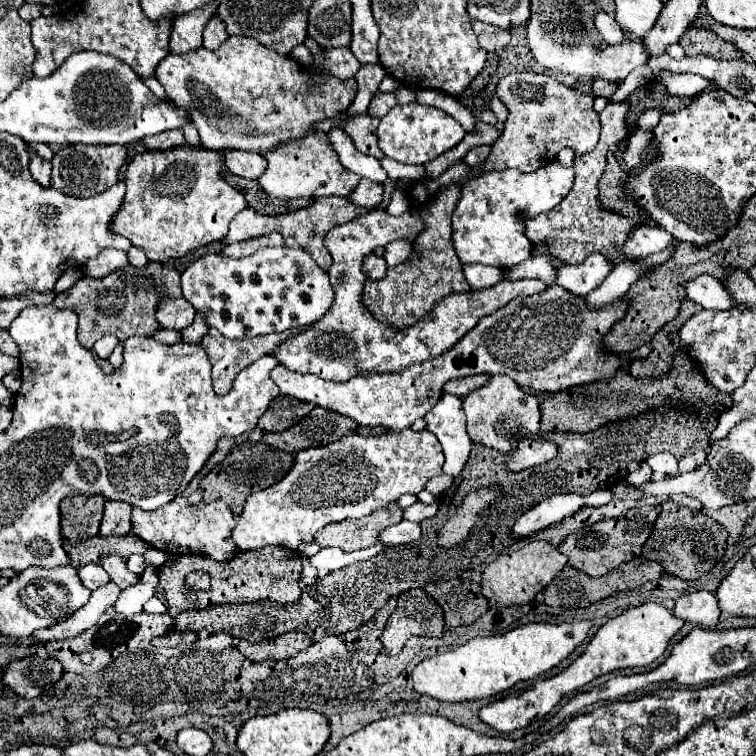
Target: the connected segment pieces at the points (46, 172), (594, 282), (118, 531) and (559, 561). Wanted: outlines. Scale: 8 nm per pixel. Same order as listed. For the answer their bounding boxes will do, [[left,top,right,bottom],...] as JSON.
[[29,151,51,187],[555,253,613,295],[99,501,131,535],[481,541,567,607]]

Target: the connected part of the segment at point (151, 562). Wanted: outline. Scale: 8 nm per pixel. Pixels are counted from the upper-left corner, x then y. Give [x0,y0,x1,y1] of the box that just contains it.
[144,548,167,567]

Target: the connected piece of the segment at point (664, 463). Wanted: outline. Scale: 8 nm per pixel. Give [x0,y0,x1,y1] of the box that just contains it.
[647,453,677,475]

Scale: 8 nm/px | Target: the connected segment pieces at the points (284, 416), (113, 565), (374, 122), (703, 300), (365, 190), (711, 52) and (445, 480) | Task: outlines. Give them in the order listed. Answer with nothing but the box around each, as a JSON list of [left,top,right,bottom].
[[259,395,315,433],[101,553,141,589],[339,113,383,159],[687,275,747,311],[349,179,383,209],[679,27,743,59],[427,475,453,497]]

